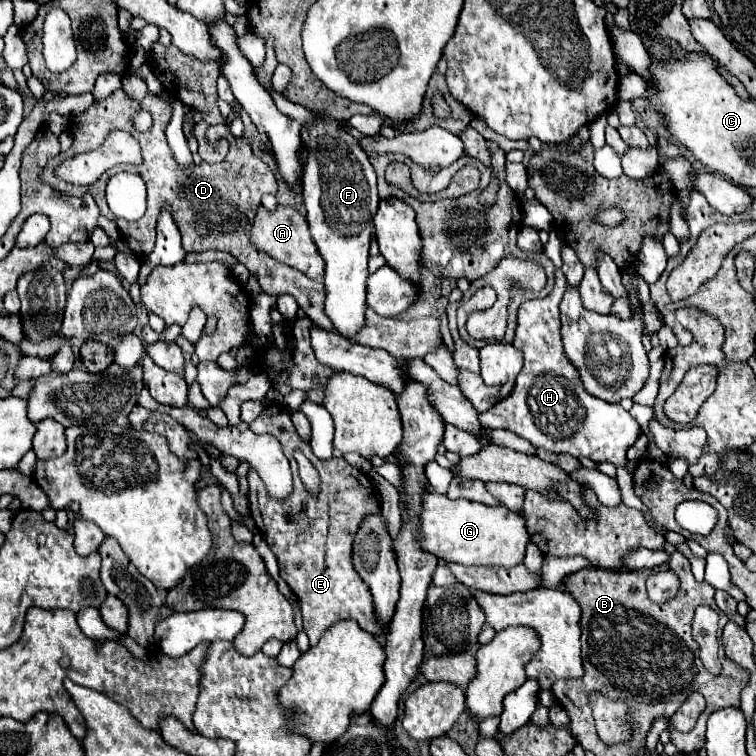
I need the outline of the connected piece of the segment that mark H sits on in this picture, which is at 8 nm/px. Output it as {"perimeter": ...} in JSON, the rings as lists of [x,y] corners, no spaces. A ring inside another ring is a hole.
{"perimeter":[[[562,270],[556,272],[556,286],[554,290],[542,298],[542,300],[528,300],[518,308],[516,318],[516,336],[514,346],[524,354],[524,366],[522,372],[516,378],[516,386],[502,402],[498,402],[488,412],[480,414],[480,422],[486,428],[506,428],[534,444],[536,448],[544,448],[548,452],[560,454],[572,454],[574,458],[586,456],[594,462],[612,462],[614,466],[620,466],[626,462],[626,450],[636,442],[638,438],[638,422],[620,406],[604,402],[584,390],[584,384],[580,380],[580,374],[576,366],[572,366],[562,350],[562,336],[560,336],[560,312],[558,304],[562,300],[562,294],[566,290],[566,276]]]}

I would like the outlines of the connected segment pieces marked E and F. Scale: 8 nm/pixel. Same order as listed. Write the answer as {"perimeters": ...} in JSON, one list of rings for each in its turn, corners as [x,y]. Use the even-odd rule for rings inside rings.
{"perimeters":[[[[266,402],[262,414],[250,424],[250,430],[254,430],[256,434],[276,436],[292,466],[294,488],[292,488],[290,498],[277,500],[270,497],[261,478],[253,469],[250,469],[247,474],[247,480],[250,483],[248,500],[250,504],[254,504],[254,486],[258,486],[258,508],[255,513],[251,513],[251,517],[255,522],[255,527],[266,538],[270,550],[278,558],[280,578],[292,588],[292,592],[296,594],[300,602],[300,612],[304,618],[304,632],[310,638],[310,646],[318,644],[326,628],[346,618],[354,618],[362,630],[368,630],[374,636],[382,636],[384,628],[380,626],[378,620],[374,620],[376,612],[374,612],[370,588],[362,582],[362,578],[358,578],[358,572],[352,566],[354,534],[360,522],[364,520],[364,516],[380,510],[370,476],[352,468],[342,456],[334,456],[326,462],[318,460],[312,454],[310,444],[298,438],[298,432],[294,430],[294,424],[290,420],[290,410],[282,404]],[[296,448],[300,448],[320,472],[322,484],[320,484],[318,496],[310,496],[304,490],[304,484],[298,476],[298,464],[292,456]],[[288,514],[294,514],[294,518],[290,520]]],[[[318,114],[318,122],[310,128],[302,130],[302,144],[308,150],[308,158],[304,164],[304,206],[308,210],[308,224],[312,242],[316,244],[320,256],[326,262],[326,274],[324,274],[324,286],[326,286],[326,300],[324,310],[326,316],[332,320],[334,328],[340,336],[352,338],[362,330],[364,326],[364,312],[366,312],[366,278],[368,278],[368,248],[372,240],[374,230],[374,216],[378,210],[378,192],[376,192],[376,174],[374,168],[366,156],[366,152],[360,148],[358,140],[352,138],[348,132],[340,130],[336,126],[334,118],[328,118],[324,114]]]]}

